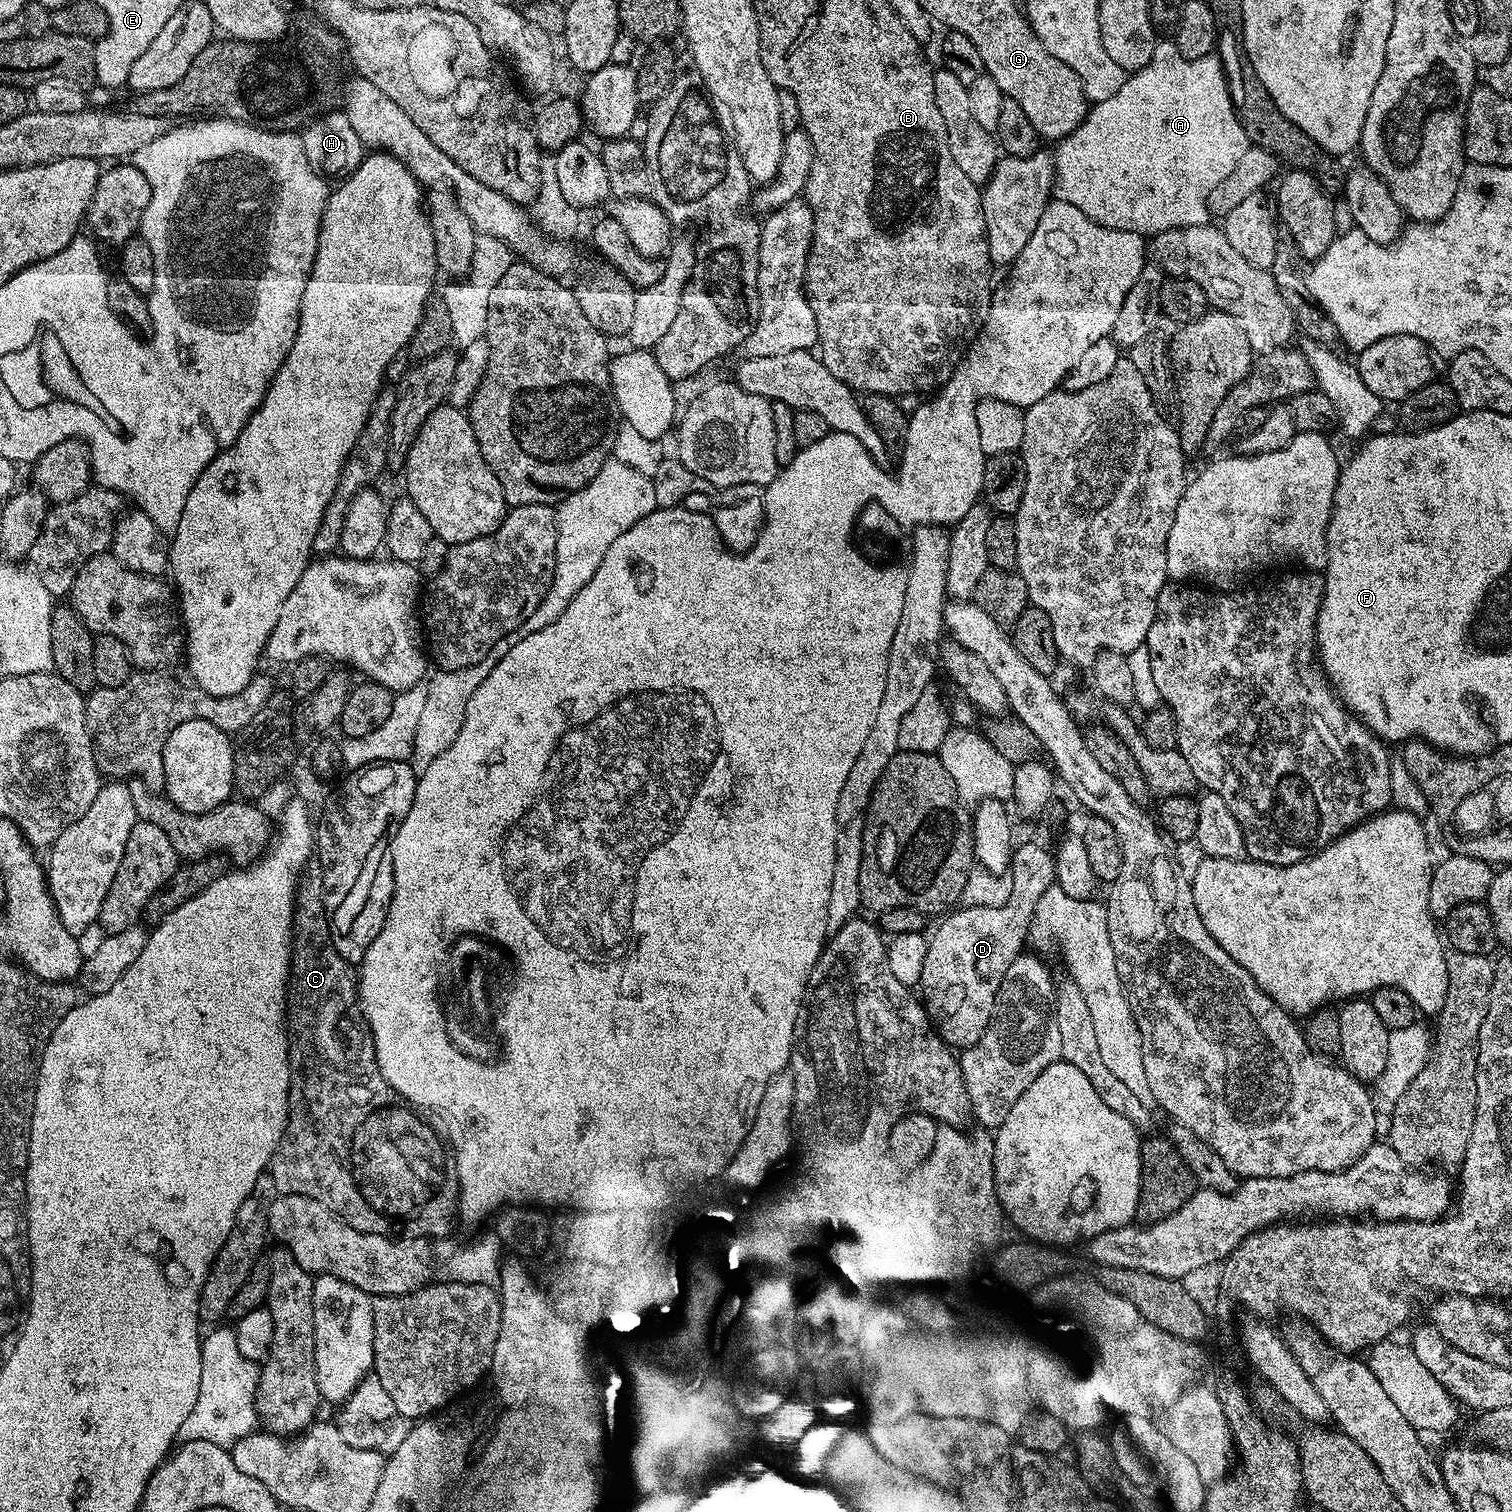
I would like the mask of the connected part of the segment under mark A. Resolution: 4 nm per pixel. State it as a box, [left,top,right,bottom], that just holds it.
[1054,55,1249,238]

